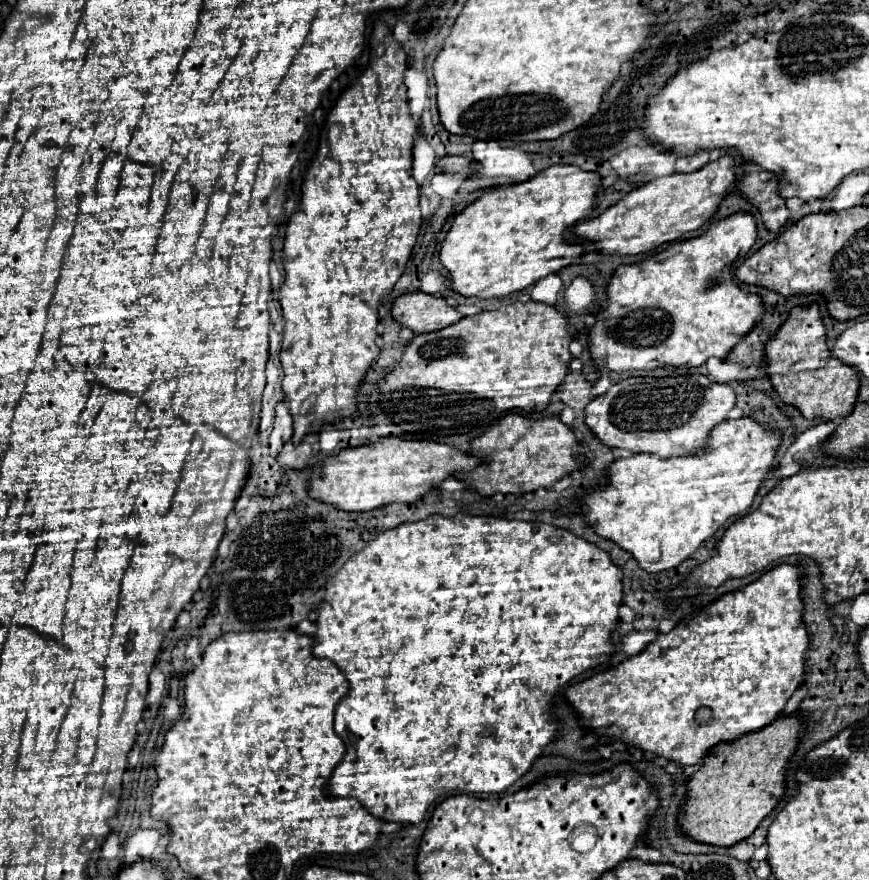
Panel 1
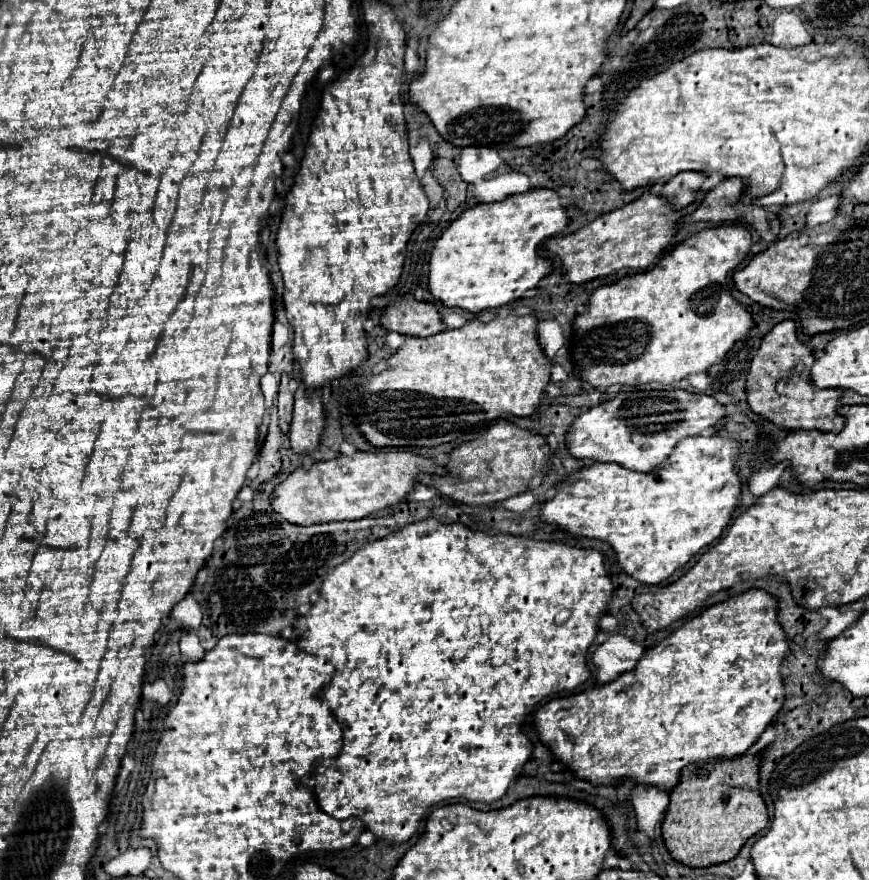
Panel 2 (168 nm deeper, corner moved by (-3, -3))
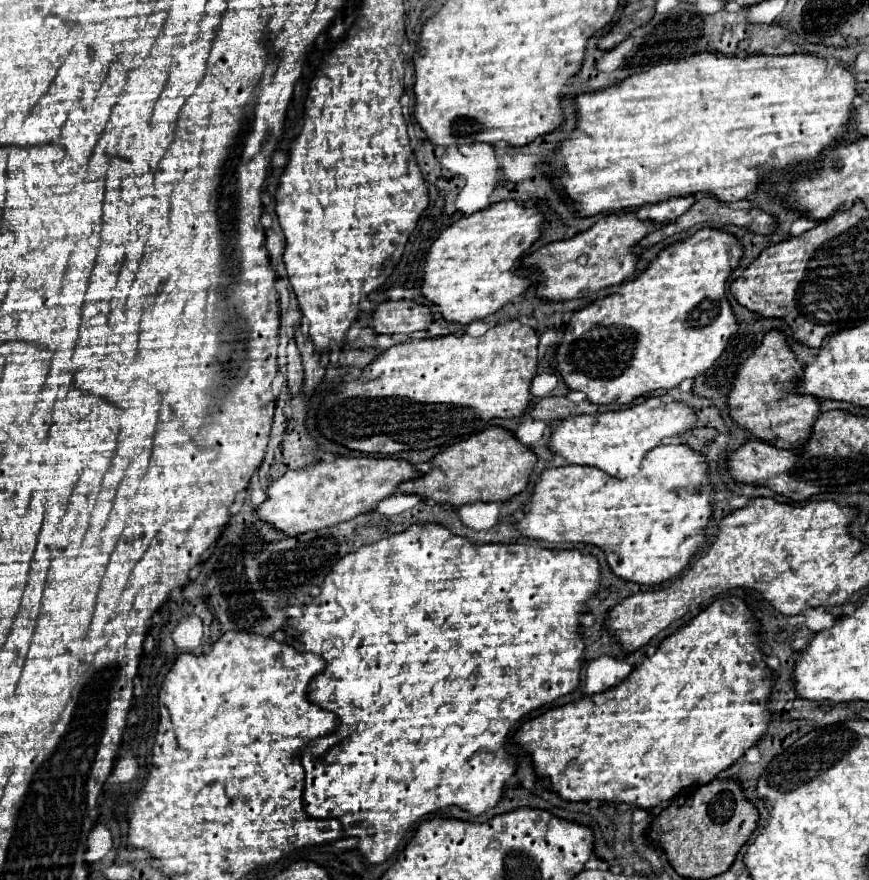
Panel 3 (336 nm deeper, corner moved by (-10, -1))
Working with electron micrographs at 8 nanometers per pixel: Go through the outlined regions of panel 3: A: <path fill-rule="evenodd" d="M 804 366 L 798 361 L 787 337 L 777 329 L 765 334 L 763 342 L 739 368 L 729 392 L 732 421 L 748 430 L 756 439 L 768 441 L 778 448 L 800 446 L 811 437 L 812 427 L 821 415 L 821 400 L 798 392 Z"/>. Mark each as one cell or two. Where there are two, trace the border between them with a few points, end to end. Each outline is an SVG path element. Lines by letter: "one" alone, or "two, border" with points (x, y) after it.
A: one

